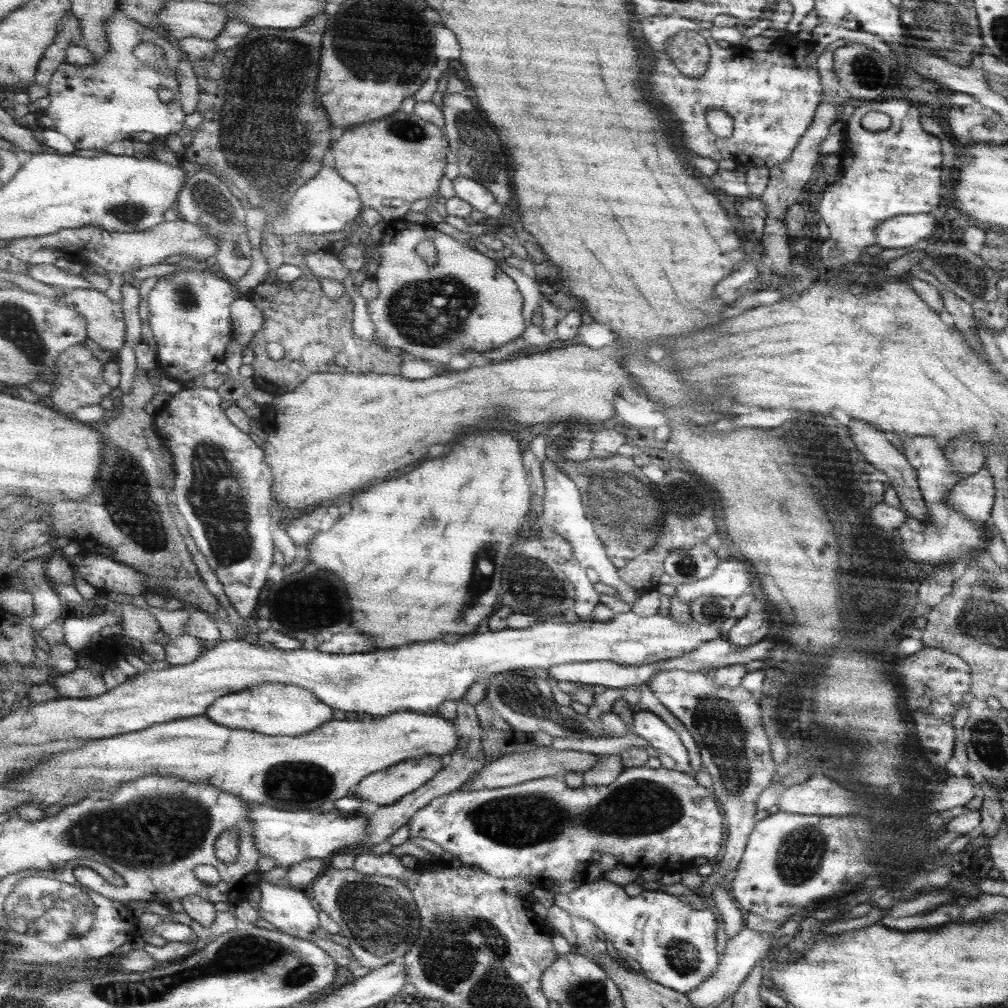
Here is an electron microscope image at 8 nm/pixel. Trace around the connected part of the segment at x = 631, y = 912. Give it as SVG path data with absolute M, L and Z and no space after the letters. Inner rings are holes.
M605 877L594 882L585 881L571 894L555 895L554 904L565 910L568 914L585 918L599 928L621 957L635 964L651 981L665 985L686 995L705 983L719 966L719 952L717 952L717 926L715 914L699 914L695 916L695 910L691 908L687 899L669 895L664 891L650 891L643 889L636 896L629 896L625 892L625 885L615 884Z

